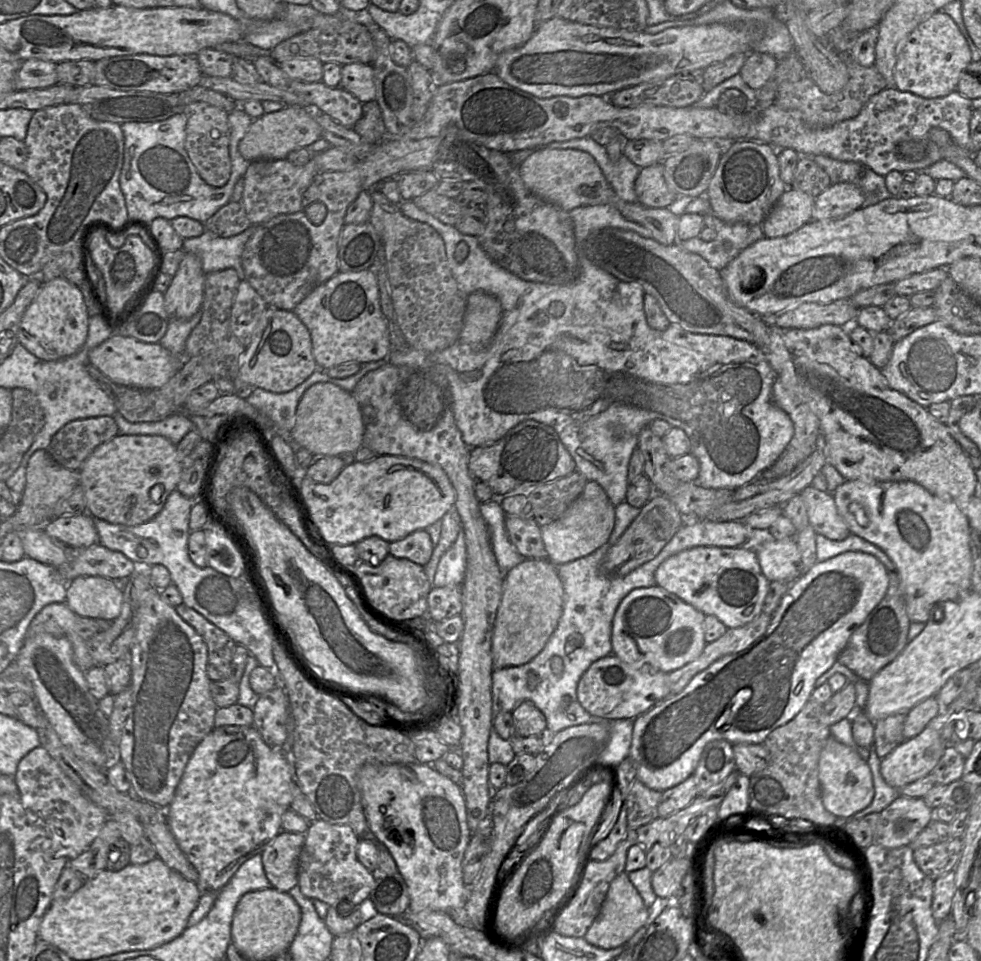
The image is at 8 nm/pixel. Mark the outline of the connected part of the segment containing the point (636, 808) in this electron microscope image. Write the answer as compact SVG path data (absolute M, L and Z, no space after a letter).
M637 778L633 781L625 799L627 822L630 829L646 825L659 817L658 805L662 793L647 787Z

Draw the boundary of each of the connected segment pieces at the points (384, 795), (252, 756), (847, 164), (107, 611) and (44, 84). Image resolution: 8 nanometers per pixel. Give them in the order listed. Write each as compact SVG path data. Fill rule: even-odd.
M366 764L358 772L364 814L369 834L387 847L410 897L413 913L431 909L440 912L464 908L469 888L464 884L462 860L472 832L467 824L466 804L461 788L438 773L432 764Z
M227 726L213 729L195 748L191 755L181 780L176 788L174 799L166 808L167 824L173 834L180 850L188 861L195 867L199 874L197 883L200 891L220 891L233 877L241 865L252 857L261 854L265 875L272 888L288 893L298 884L298 862L302 851L305 835L282 831L281 819L283 814L290 809L293 799L293 785L295 783L294 766L286 750L272 748L261 738L254 726Z
M823 155L812 157L827 172L831 184L849 182L857 185L865 195L862 207L894 196L886 188L885 177L877 174L868 166L858 162L835 160Z
M80 576L67 583L66 604L79 616L116 619L122 608L123 589L118 582L102 576Z
M39 59L25 60L15 77L15 91L47 88L59 83L57 64Z

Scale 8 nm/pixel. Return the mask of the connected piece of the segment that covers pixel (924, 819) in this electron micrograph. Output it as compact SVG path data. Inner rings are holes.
M899 795L880 812L874 842L887 848L910 845L934 817L923 798Z

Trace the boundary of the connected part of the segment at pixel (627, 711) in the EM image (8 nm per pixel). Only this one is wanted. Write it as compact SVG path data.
M610 654L594 661L576 689L577 700L592 716L605 720L635 719L670 696L667 673L643 665L631 665Z

